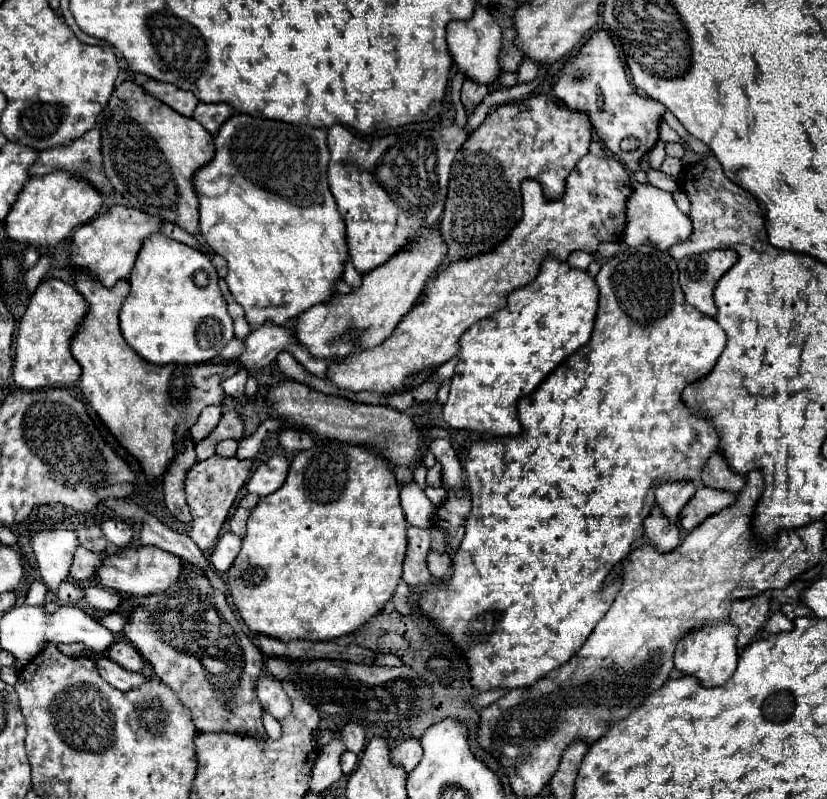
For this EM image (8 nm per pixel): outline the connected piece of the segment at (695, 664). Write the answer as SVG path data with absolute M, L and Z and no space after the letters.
M728 620L694 628L678 640L676 652L674 652L674 666L684 674L696 676L698 680L702 680L704 686L720 686L736 670L736 662L738 662L736 636L738 636L738 630Z

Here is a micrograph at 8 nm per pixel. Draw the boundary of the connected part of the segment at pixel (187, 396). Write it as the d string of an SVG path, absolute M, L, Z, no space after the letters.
M72 268L72 282L88 302L88 314L70 342L72 354L82 366L82 394L120 444L140 460L146 478L156 480L176 456L172 454L172 442L180 450L180 440L190 436L190 428L196 424L200 412L210 404L222 402L224 390L220 388L220 380L232 376L236 364L148 364L126 344L118 326L120 306L130 292L128 280L118 280L112 288L106 288L94 272Z

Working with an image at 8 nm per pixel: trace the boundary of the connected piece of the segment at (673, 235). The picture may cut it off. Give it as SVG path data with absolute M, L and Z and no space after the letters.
M638 184L634 188L634 194L630 196L626 204L626 230L624 230L624 242L632 248L640 244L652 244L660 250L670 250L674 244L686 242L692 234L692 222L686 214L682 214L672 198L672 194L652 186L652 184Z

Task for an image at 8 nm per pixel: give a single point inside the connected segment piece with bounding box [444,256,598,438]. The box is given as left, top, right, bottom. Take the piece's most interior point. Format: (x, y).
(504, 357)

